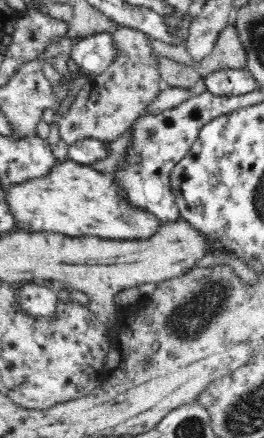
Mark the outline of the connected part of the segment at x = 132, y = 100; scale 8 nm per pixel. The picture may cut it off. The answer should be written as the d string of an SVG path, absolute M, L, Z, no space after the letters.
M119 26L112 33L119 57L105 73L91 77L59 119L59 137L71 145L79 140L95 139L110 143L119 139L141 117L151 99L164 87L157 70L157 57L149 47L149 36L130 27Z

